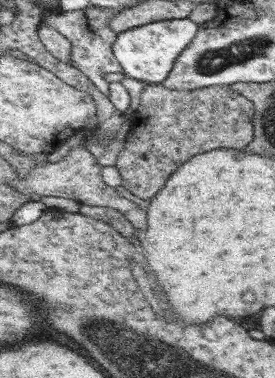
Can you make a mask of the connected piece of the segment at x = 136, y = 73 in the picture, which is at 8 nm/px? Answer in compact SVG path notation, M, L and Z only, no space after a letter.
M178 18L143 26L141 38L119 38L115 42L115 54L121 62L122 72L128 78L135 78L151 85L161 85L171 74L177 59L193 42L199 29L200 24L193 20Z

